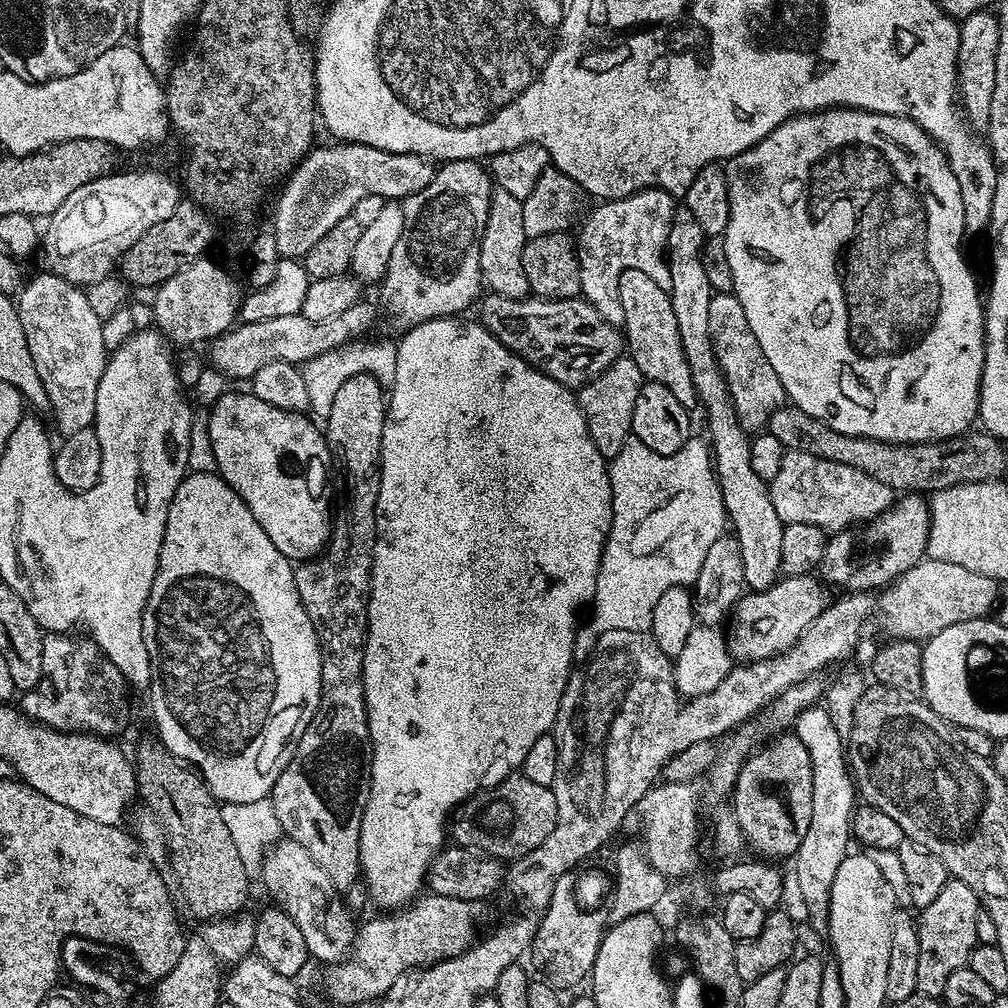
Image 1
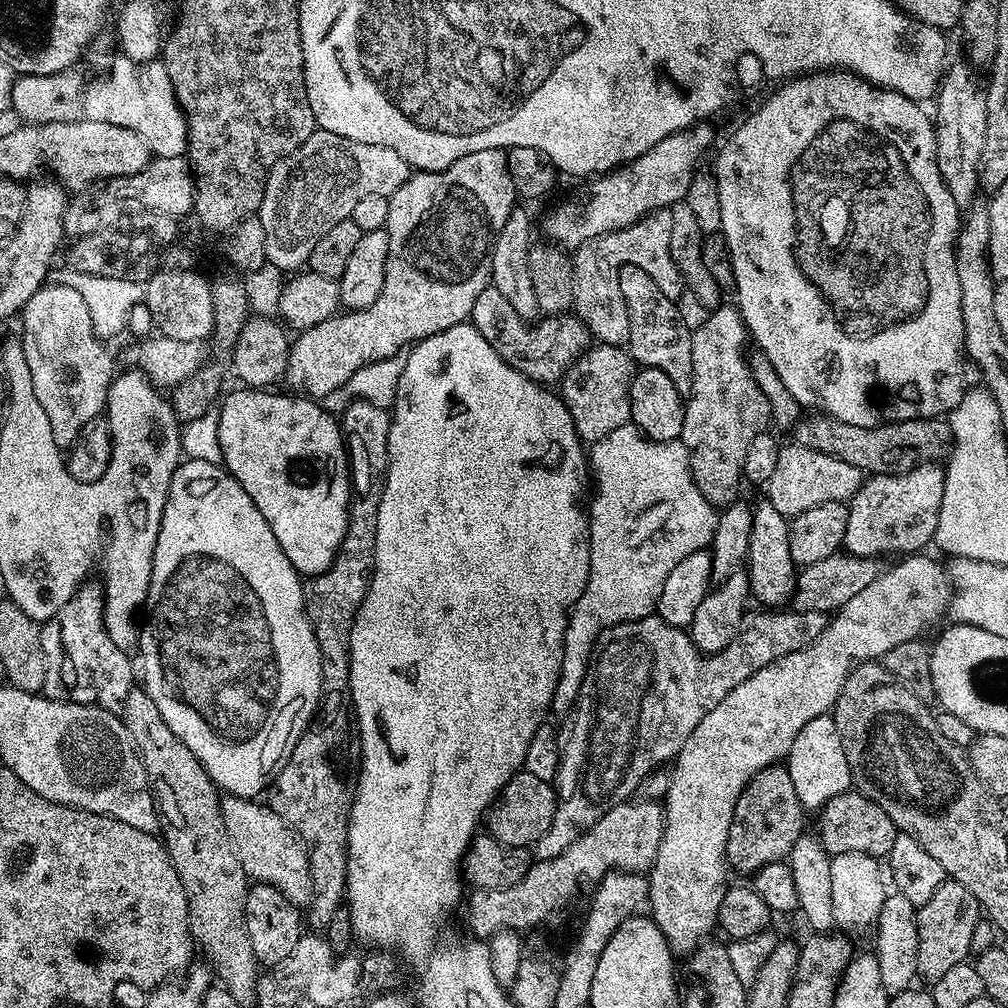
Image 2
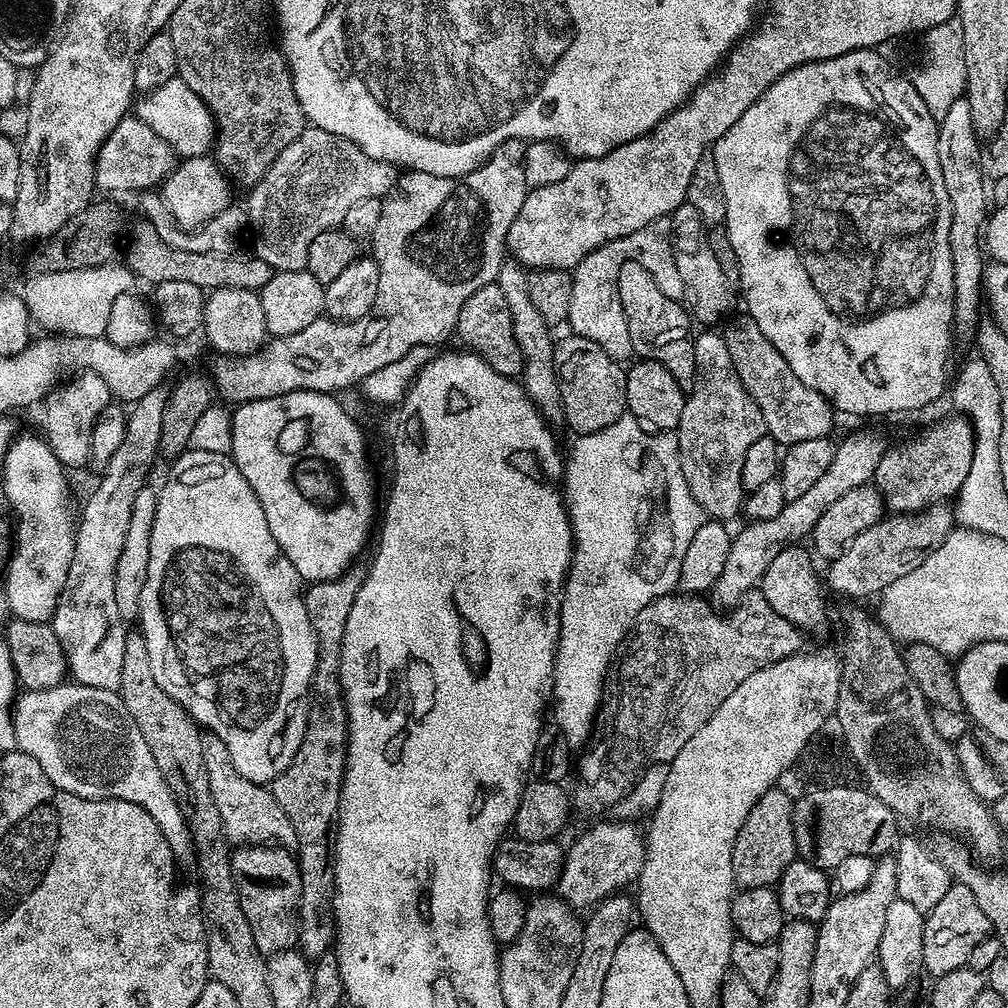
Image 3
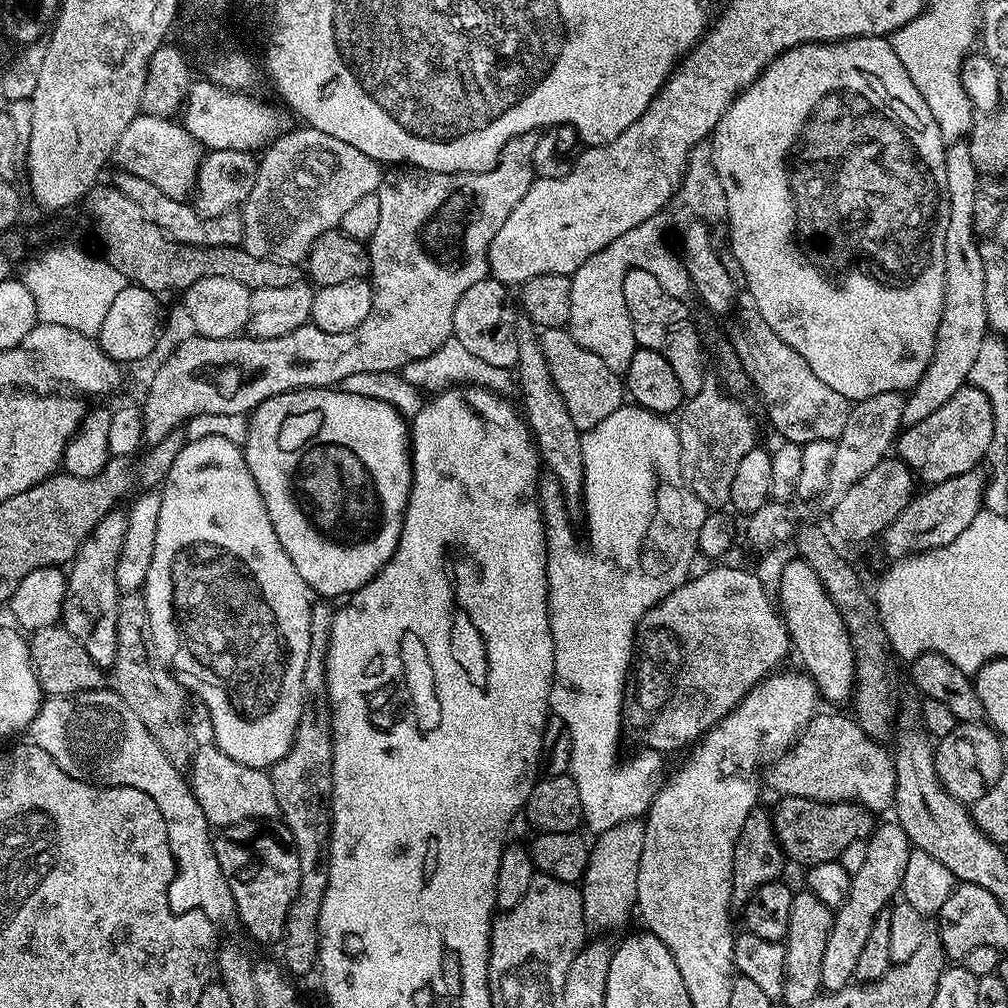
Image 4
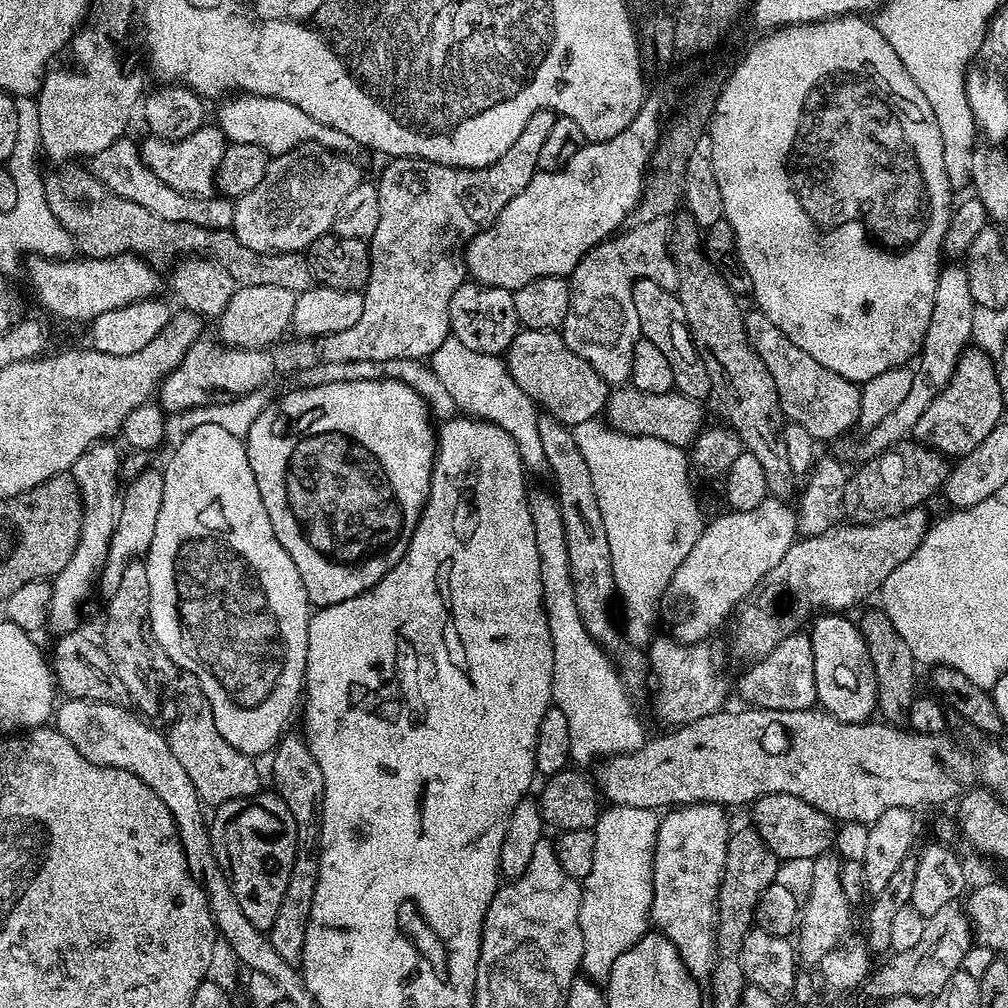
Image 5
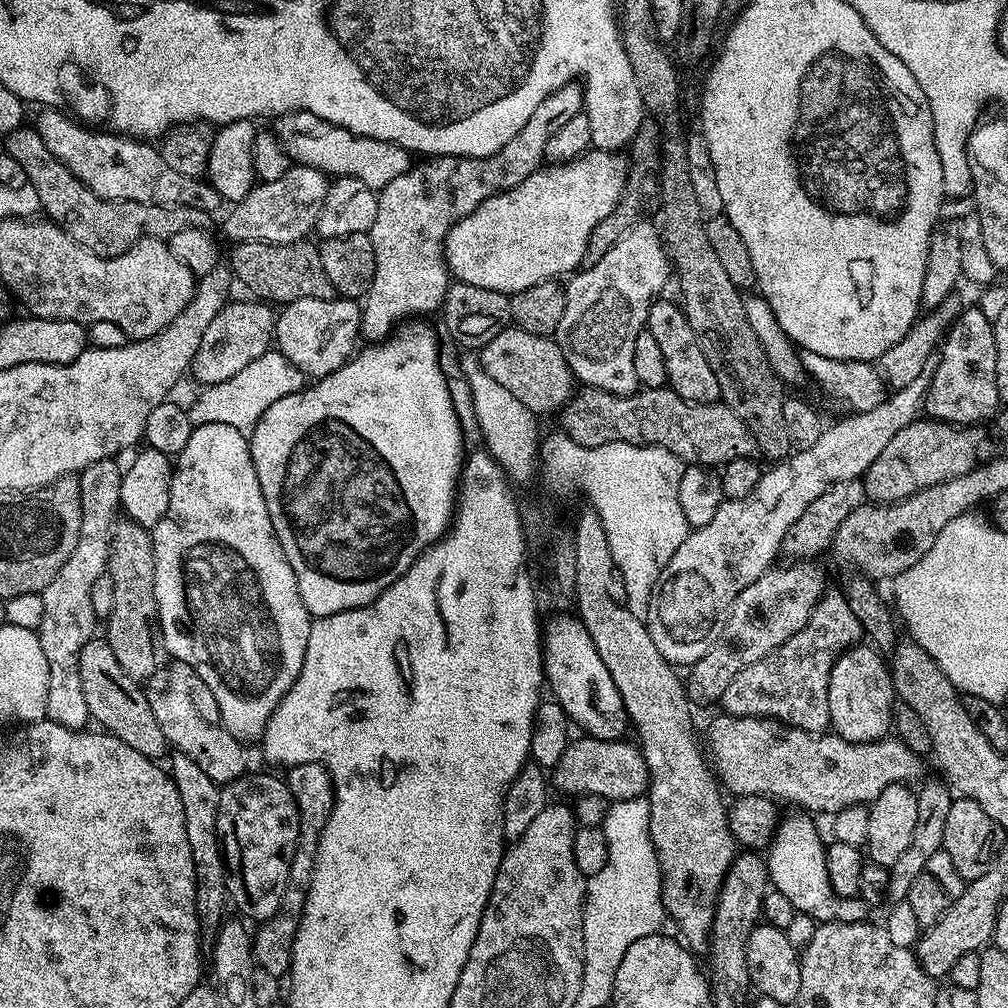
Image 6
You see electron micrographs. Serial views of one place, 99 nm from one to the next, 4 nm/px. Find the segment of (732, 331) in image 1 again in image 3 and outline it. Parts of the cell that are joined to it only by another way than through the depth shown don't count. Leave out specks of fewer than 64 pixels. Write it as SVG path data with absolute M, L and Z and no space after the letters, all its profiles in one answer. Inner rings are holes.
M704 330L694 339L694 362L696 377L694 390L685 399L682 406L682 418L674 429L674 435L680 451L680 469L686 478L686 486L690 486L690 494L694 494L694 502L707 517L721 522L730 522L741 513L746 493L742 486L742 462L746 458L746 450L750 450L753 442L765 435L766 429L762 410L750 398L748 391L742 386L738 374L734 370L734 362L730 362L730 350L726 350L723 335L716 330Z

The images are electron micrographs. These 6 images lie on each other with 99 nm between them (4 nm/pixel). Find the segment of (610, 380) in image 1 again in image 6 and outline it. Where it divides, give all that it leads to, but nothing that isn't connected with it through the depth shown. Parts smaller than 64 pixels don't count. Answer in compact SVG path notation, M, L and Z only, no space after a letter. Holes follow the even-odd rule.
M509 326L494 334L494 338L479 349L478 359L480 367L490 374L490 378L494 378L494 382L510 390L510 394L514 394L514 398L518 398L518 402L522 402L522 406L534 414L555 413L574 395L572 371L552 336L530 334L521 328Z

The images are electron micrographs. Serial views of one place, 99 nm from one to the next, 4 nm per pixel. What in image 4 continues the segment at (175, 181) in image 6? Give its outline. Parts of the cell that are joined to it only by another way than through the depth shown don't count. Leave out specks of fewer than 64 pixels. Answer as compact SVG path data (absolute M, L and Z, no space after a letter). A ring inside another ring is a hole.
M117 171L115 175L114 186L117 190L126 194L126 198L130 198L130 202L134 202L134 206L138 206L138 210L142 210L142 214L147 220L154 222L154 226L161 228L168 239L176 240L179 244L189 244L199 248L241 247L243 218L239 211L233 210L221 216L205 218L196 211L191 203L170 198L170 194L162 194L162 190L158 190L158 186L146 182L143 178L134 178L134 174L121 171Z

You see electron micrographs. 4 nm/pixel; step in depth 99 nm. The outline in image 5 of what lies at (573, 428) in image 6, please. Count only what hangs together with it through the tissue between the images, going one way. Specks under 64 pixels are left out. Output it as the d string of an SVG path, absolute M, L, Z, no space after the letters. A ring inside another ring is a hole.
M620 386L608 397L606 424L607 427L617 428L619 432L631 436L658 438L662 442L670 442L670 446L687 449L701 435L705 427L704 407L701 401L686 398L675 390L666 394L642 394L642 390L637 388Z

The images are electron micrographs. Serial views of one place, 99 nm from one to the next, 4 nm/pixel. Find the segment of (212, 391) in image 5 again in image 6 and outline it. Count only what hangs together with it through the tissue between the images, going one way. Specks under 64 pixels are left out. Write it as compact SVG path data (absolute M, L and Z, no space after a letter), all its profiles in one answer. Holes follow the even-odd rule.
M573 82L562 86L557 92L551 92L542 103L535 108L534 114L526 121L526 126L502 146L493 156L474 158L473 156L434 156L425 159L425 164L413 163L406 174L398 174L390 186L379 189L378 215L374 217L374 226L370 233L374 246L374 282L367 296L362 300L360 313L360 336L368 342L379 342L389 339L394 329L409 318L428 318L431 312L439 313L444 307L444 299L448 293L450 273L448 263L444 261L444 239L450 229L466 214L470 214L486 198L499 192L510 190L530 174L534 174L545 163L544 151L546 142L569 118L574 118L584 107L584 89L579 83Z

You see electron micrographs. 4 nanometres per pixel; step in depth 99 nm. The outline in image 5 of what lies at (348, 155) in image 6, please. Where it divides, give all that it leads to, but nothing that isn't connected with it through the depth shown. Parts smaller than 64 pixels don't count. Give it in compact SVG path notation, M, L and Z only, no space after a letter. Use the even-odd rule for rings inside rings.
M247 94L233 95L224 102L214 120L220 131L224 133L225 141L233 144L258 146L263 152L267 152L269 157L292 151L300 144L320 144L331 151L345 154L357 151L357 144L345 132L334 130L334 126L326 126L310 118L310 114L306 114L306 110L298 110L294 102L286 102L282 98Z

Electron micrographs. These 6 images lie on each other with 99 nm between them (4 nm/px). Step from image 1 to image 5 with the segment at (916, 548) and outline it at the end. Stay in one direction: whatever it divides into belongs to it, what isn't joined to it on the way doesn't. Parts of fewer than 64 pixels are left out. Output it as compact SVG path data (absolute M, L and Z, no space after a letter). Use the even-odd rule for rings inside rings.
M975 346L965 348L958 358L958 366L950 378L950 382L930 402L926 414L918 418L912 436L915 443L924 444L945 458L959 458L970 454L994 426L1001 423L1000 416L1006 408L1002 398L1000 378L997 365L991 356Z

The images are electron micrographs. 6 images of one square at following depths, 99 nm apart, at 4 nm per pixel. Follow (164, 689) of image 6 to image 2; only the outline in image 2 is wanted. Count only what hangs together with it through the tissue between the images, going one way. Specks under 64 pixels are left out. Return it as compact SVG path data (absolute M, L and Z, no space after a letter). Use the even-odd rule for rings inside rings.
M221 795L220 809L222 818L226 822L226 830L238 850L238 862L242 862L242 870L247 874L249 881L258 884L272 884L285 898L297 906L307 906L312 902L312 875L308 861L308 847L299 832L295 832L270 806L264 808L255 799L247 796Z

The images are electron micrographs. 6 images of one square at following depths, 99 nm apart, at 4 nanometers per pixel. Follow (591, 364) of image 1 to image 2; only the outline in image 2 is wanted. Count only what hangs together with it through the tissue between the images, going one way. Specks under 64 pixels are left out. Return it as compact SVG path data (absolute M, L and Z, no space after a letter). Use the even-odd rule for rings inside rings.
M491 286L484 288L482 294L474 298L470 322L476 327L478 334L482 334L482 338L486 338L490 346L494 346L496 353L510 366L514 366L514 370L526 374L526 378L545 386L555 385L563 377L569 364L590 346L588 327L576 315L568 314L559 321L561 322L560 356L544 356L548 352L547 334L532 328L536 326L529 321L518 318L511 309L510 302L506 302L506 298L502 298L502 294L498 294L498 290Z

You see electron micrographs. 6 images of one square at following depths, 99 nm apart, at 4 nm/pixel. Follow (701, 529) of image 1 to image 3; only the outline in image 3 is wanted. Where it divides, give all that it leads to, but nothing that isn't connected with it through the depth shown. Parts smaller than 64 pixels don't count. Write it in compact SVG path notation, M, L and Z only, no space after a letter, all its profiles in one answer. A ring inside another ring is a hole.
M625 414L618 418L618 422L610 422L610 426L606 426L597 432L591 432L588 436L577 435L575 437L576 445L572 448L572 453L567 453L566 463L564 466L564 479L562 481L562 491L564 494L564 508L568 512L570 518L570 526L572 527L572 565L568 567L568 574L564 582L564 594L560 598L560 637L556 643L556 673L554 674L554 682L552 683L552 698L550 701L550 712L554 715L554 722L562 730L562 734L566 734L566 742L573 750L580 750L587 745L592 729L596 722L596 714L600 710L600 701L604 690L604 681L608 674L608 666L612 663L618 649L621 647L622 641L628 635L630 629L635 625L636 617L646 606L650 606L650 602L654 602L658 598L669 595L680 583L680 570L677 567L678 554L686 550L686 546L690 546L690 538L694 538L698 526L702 526L706 519L706 515L698 506L698 502L694 502L694 494L690 494L690 486L686 486L686 478L680 469L680 451L678 450L678 442L675 435L669 434L667 431L660 430L655 434L649 434L642 427L639 420L631 414ZM652 460L660 463L660 476L664 479L664 509L661 510L661 520L652 528L652 476L648 471L652 468Z

